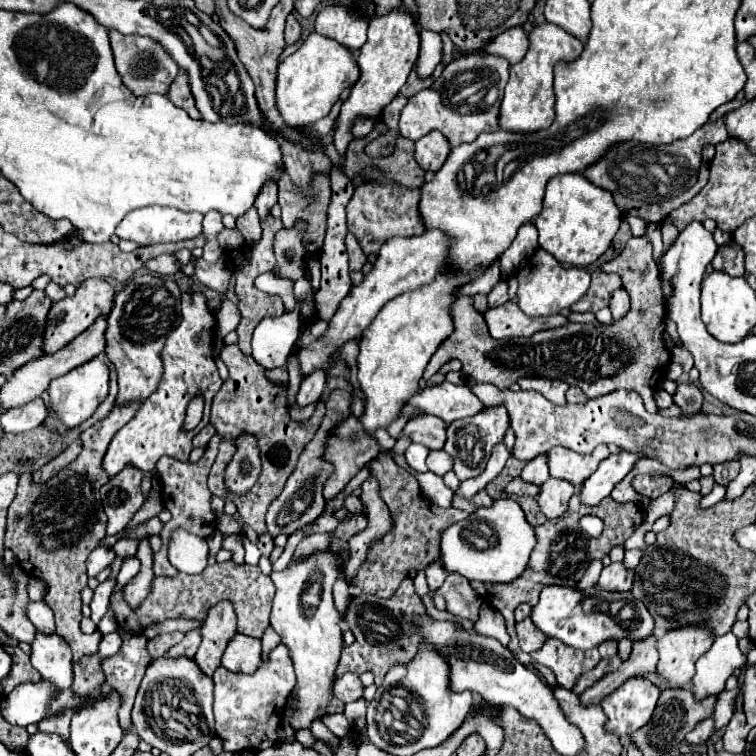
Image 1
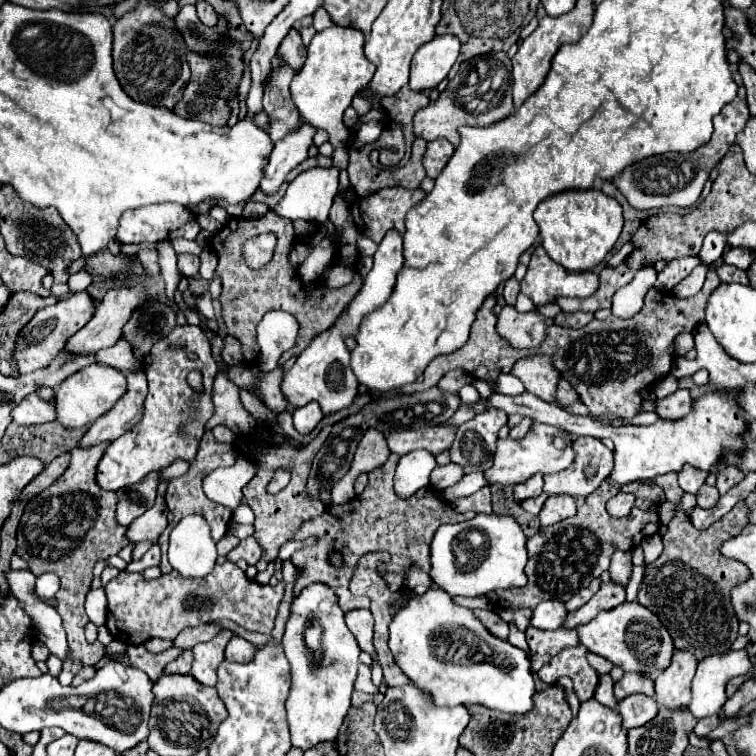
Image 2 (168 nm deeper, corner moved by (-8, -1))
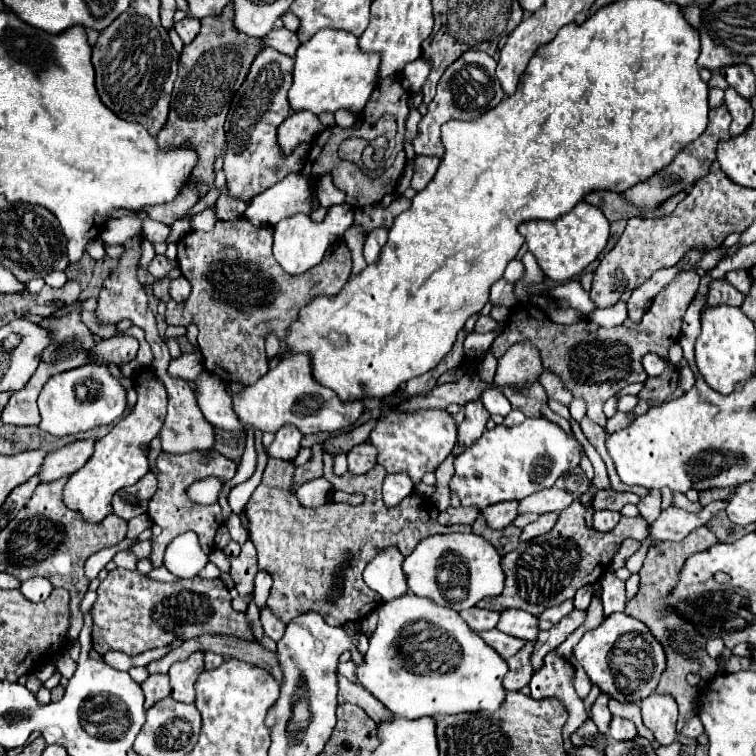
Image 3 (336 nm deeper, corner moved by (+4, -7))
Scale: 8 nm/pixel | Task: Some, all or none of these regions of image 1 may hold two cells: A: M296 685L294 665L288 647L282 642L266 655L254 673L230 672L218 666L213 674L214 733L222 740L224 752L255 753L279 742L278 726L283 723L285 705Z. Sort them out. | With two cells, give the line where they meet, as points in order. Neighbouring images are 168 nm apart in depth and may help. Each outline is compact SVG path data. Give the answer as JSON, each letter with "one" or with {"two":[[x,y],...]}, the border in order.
{"A":"one"}

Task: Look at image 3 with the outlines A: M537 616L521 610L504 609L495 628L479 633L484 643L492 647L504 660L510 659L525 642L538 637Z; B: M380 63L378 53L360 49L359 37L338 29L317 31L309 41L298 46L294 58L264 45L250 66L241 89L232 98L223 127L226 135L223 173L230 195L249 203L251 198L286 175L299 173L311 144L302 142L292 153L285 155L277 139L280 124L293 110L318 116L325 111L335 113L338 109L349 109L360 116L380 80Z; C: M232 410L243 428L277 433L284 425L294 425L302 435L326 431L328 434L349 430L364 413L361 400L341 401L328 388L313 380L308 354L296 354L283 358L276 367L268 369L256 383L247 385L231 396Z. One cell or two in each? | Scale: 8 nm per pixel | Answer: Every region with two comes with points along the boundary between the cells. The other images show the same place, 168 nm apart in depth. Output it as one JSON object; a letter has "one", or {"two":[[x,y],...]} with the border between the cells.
{"A":{"two":[[495,628],[512,636],[522,638],[525,641]]},"B":{"two":[[293,58],[292,82],[286,93],[289,106],[293,109]]},"C":"one"}

